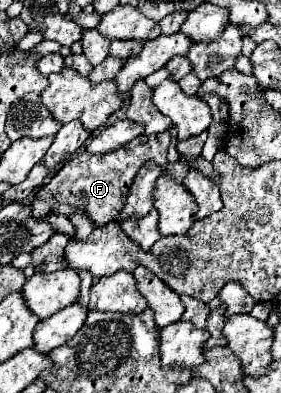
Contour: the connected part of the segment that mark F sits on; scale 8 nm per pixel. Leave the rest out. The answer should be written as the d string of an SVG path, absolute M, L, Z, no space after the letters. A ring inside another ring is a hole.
M160 132L160 134L150 134L150 136L138 136L134 138L132 142L128 142L126 146L120 146L108 154L88 154L88 152L78 152L72 160L68 160L62 170L46 184L42 186L34 200L32 200L32 214L34 218L48 218L50 212L54 214L64 214L64 216L70 216L70 212L74 212L76 208L82 208L90 220L96 222L96 226L104 226L106 222L110 220L116 220L120 210L126 206L126 196L128 196L128 190L138 174L138 170L148 162L148 160L154 160L154 162L162 162L162 166L166 164L166 172L170 176L176 178L176 182L182 182L184 176L186 176L186 170L190 166L194 166L196 170L200 170L202 174L206 174L208 178L216 178L218 180L218 174L214 172L212 164L208 160L204 160L202 156L194 158L190 164L186 160L178 162L178 164L170 164L166 160L166 154L168 154L168 148L170 148L170 132Z

